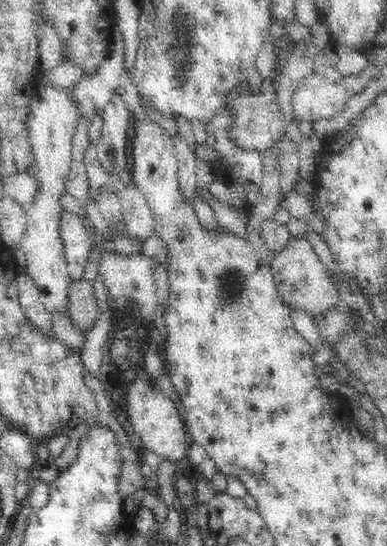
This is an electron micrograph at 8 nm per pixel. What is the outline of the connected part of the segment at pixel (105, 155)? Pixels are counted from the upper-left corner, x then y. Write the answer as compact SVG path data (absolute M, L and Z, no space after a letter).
M117 89L109 104L104 108L102 133L96 146L99 162L109 174L119 174L130 168L127 159L129 135L127 129L132 125L132 118L125 108L125 101Z

